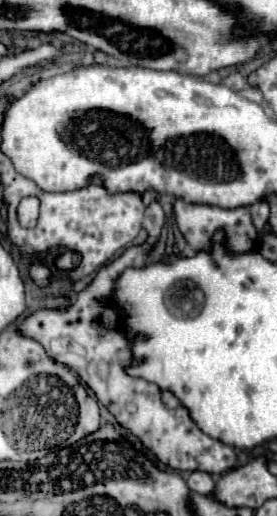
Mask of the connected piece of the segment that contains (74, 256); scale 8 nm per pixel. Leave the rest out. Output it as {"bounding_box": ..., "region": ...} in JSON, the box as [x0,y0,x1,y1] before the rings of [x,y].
{"bounding_box":[55,250,81,272],"region":[[[65,250],[63,254],[59,254],[57,258],[55,258],[55,268],[57,270],[63,270],[63,272],[67,272],[67,270],[73,270],[73,268],[77,268],[77,264],[81,262],[81,254],[77,254],[77,252],[73,252],[73,250]]]}

